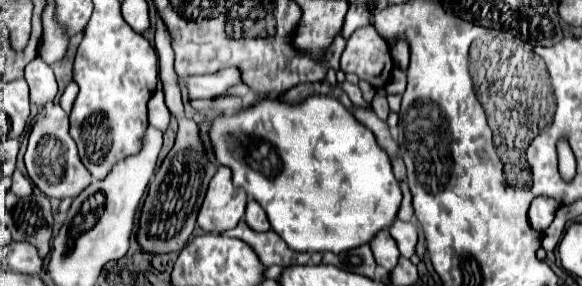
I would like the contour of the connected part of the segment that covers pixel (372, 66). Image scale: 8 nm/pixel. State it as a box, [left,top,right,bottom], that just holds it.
[342,25,394,89]

